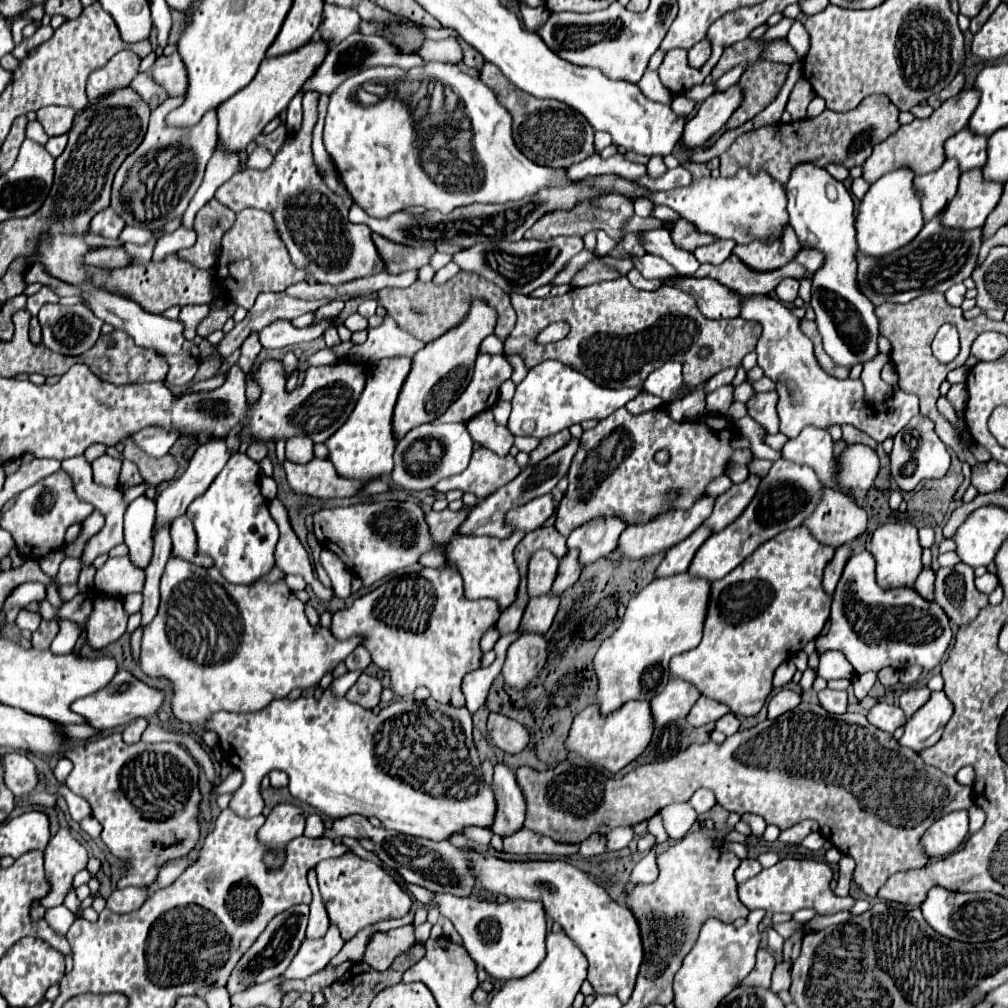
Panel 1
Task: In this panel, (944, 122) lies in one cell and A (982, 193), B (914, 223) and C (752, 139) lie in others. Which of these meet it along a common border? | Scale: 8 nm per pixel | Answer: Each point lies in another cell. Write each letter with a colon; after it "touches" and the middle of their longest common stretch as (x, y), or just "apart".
A: apart
B: touches (895, 169)
C: touches (879, 143)

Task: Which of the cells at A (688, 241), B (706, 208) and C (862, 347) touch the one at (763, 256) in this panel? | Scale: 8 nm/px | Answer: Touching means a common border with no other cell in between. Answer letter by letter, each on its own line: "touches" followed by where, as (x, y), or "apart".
A: apart
B: touches (763, 241)
C: touches (796, 235)

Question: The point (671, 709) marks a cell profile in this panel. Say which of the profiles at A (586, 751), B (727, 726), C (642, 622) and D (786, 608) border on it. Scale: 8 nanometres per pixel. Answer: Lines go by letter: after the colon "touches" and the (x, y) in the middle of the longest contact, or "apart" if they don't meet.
A: touches (651, 713)
B: apart
C: touches (660, 691)
D: touches (689, 682)

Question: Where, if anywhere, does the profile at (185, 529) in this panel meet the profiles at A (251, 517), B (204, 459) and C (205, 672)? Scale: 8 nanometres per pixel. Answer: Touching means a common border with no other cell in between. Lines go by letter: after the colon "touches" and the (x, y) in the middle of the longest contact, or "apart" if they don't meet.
A: touches (197, 541)
B: touches (177, 517)
C: touches (190, 562)

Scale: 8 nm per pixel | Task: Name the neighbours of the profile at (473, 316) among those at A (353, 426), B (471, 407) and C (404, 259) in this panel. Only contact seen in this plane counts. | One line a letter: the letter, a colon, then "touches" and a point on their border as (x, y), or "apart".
A: touches (397, 399)
B: touches (462, 392)
C: apart

